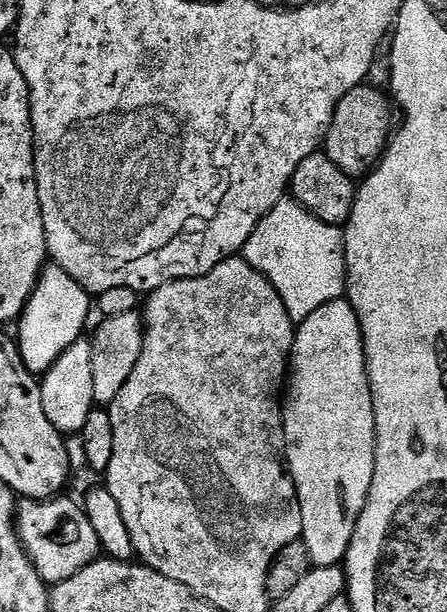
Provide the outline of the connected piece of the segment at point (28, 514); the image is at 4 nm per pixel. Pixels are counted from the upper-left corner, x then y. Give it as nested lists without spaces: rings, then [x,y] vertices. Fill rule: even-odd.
[[[21,499],[16,509],[16,534],[20,544],[44,583],[49,586],[66,582],[66,578],[74,578],[78,570],[86,570],[86,566],[102,556],[98,534],[94,534],[94,526],[90,526],[90,518],[83,507],[77,501],[75,504],[72,500],[64,499]]]

